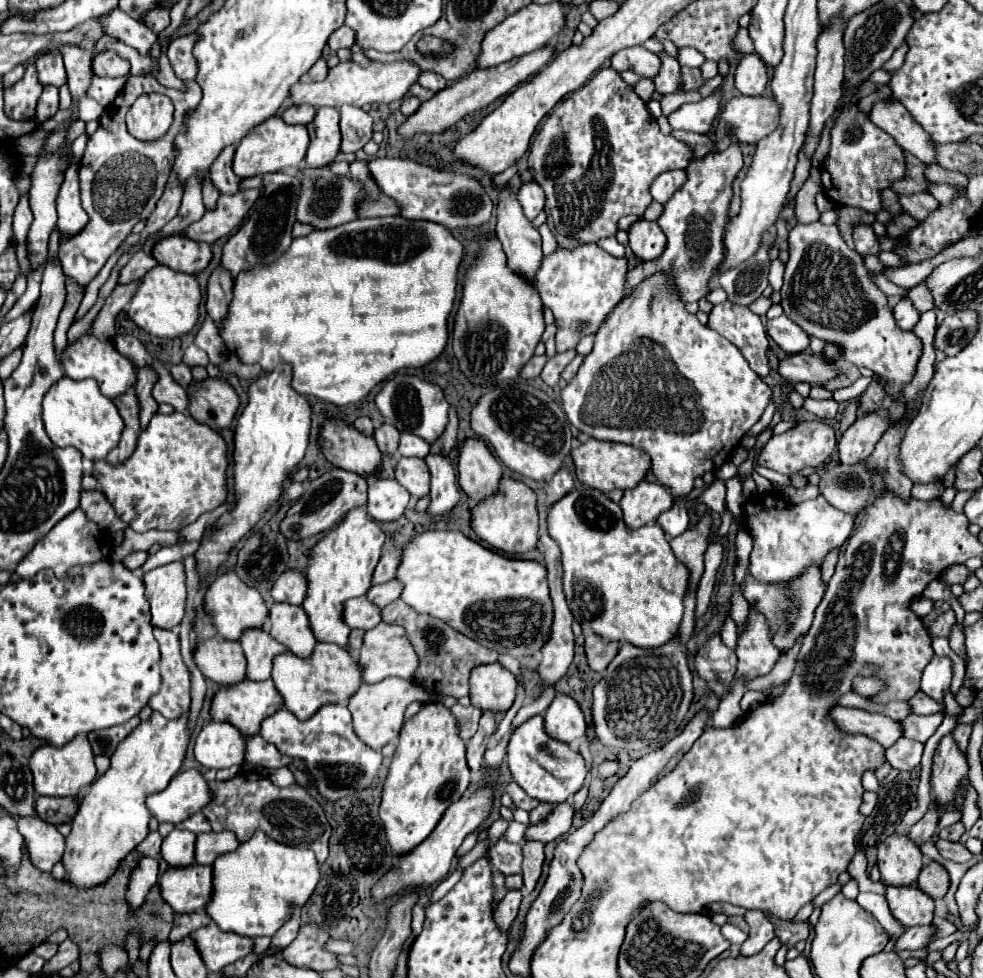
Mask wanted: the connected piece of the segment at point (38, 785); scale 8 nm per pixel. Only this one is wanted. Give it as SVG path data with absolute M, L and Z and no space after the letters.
M75 737L63 747L51 747L51 745L41 745L29 759L31 771L33 771L33 781L35 781L35 791L39 795L55 795L55 797L77 797L79 787L89 785L95 775L95 763L93 763L93 753L89 747L87 737Z

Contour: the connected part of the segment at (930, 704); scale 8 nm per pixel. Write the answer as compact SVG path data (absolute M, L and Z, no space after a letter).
M919 691L909 703L911 703L911 707L913 707L913 713L917 713L917 715L931 715L931 711L941 711L941 713L945 713L945 705L939 703L939 701L933 701L933 699L927 697L923 691Z

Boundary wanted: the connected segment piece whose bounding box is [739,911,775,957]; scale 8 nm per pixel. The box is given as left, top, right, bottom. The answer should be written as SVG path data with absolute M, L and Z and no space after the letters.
M747 911L745 921L751 927L751 931L747 941L741 945L739 955L751 957L751 955L757 955L775 937L775 933L773 933L773 925L769 923L769 919L765 919L761 911Z

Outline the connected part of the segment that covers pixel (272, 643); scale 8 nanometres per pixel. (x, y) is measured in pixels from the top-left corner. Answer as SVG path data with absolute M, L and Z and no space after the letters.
M247 629L239 643L243 645L247 657L247 679L265 681L271 677L271 661L275 655L285 653L287 647L277 643L267 631L263 629Z

